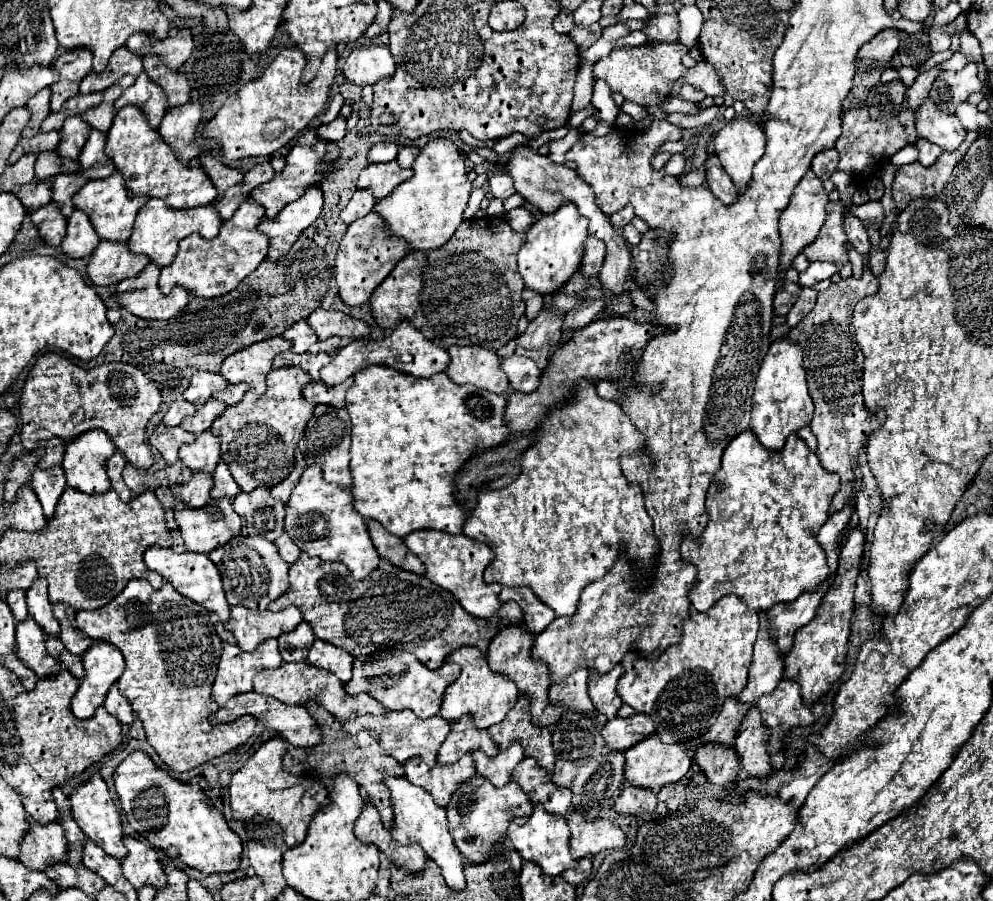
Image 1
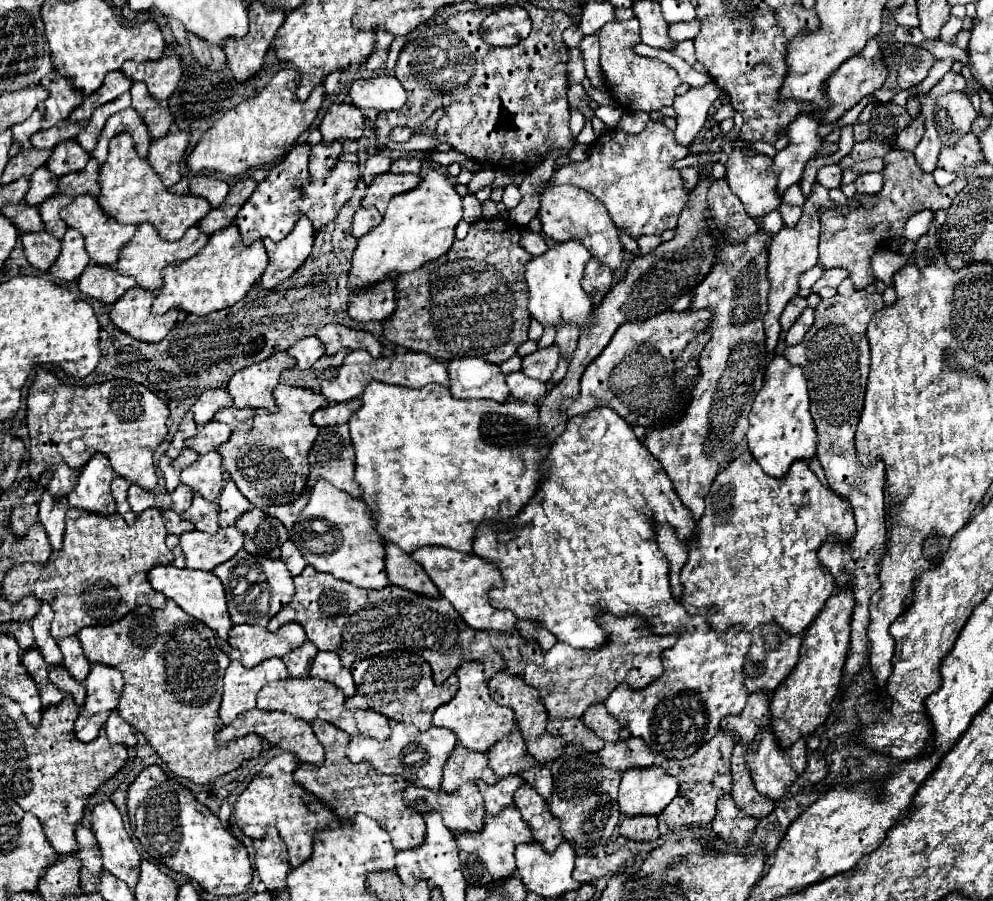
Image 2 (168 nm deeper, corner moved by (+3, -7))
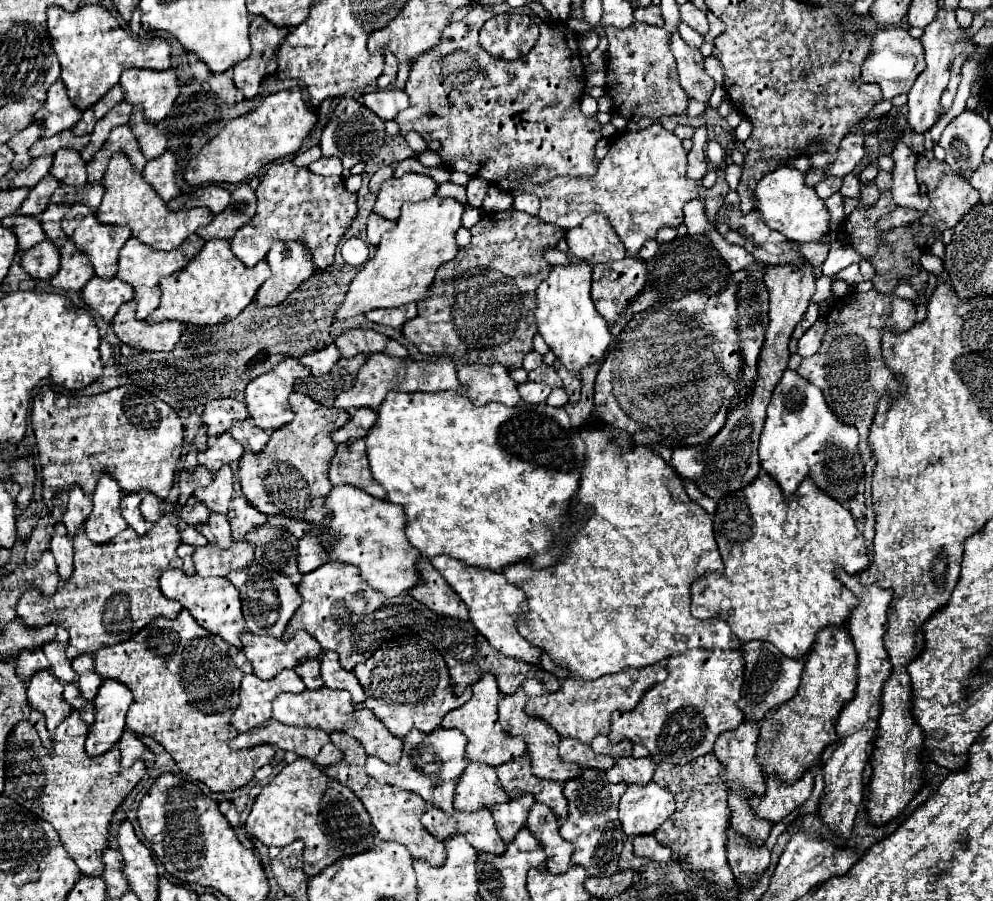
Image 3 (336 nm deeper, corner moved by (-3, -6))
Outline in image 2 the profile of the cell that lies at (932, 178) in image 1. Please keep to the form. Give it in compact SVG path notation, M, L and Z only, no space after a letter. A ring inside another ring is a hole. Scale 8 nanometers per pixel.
M892 149L884 157L884 187L876 195L876 205L872 209L864 209L862 205L854 209L850 215L842 217L836 209L828 209L822 213L822 233L820 233L820 259L818 267L832 269L842 267L850 273L850 279L856 289L864 289L874 281L874 273L870 269L870 257L878 249L878 243L886 239L886 243L896 243L904 233L904 223L914 213L930 209L948 209L954 201L954 197L966 187L966 175L958 175L956 181L952 181L946 187L938 187L934 183L932 173L924 173L916 161L914 155L908 151Z

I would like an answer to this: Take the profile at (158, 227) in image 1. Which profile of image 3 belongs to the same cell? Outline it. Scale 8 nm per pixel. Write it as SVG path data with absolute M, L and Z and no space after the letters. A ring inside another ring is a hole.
M192 234L190 238L186 238L186 242L182 242L178 248L170 250L170 252L156 252L154 248L138 242L138 238L130 238L124 248L120 250L120 258L118 258L118 278L126 284L130 284L134 288L134 300L136 300L136 316L138 320L146 320L160 304L160 278L162 276L170 276L178 270L182 270L204 246L204 240L198 238L196 234Z

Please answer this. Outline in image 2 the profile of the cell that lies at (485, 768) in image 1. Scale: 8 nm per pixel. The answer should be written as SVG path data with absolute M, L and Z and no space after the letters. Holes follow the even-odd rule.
M506 775L502 777L498 783L494 785L488 785L488 783L476 783L482 797L484 797L484 807L486 807L486 813L494 815L498 811L502 811L504 807L512 805L512 797L514 797L514 791L524 783L522 777L518 775Z

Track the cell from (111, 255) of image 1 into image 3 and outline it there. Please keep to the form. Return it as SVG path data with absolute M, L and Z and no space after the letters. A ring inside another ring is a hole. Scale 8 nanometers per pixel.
M94 276L80 292L80 298L86 302L86 306L90 306L92 310L96 310L104 322L110 322L114 318L114 314L118 312L118 308L132 300L132 286L128 286L126 282L120 282L120 278L112 278L112 280L102 280L98 276Z

